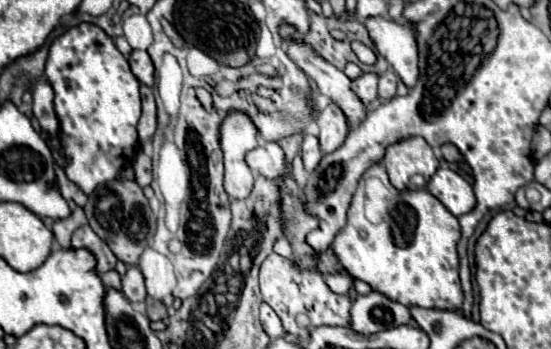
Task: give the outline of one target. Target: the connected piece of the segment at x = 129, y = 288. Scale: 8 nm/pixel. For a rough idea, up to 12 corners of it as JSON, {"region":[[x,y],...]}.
{"region":[[128,267],[122,291],[128,301],[144,301],[146,287],[138,267]]}

